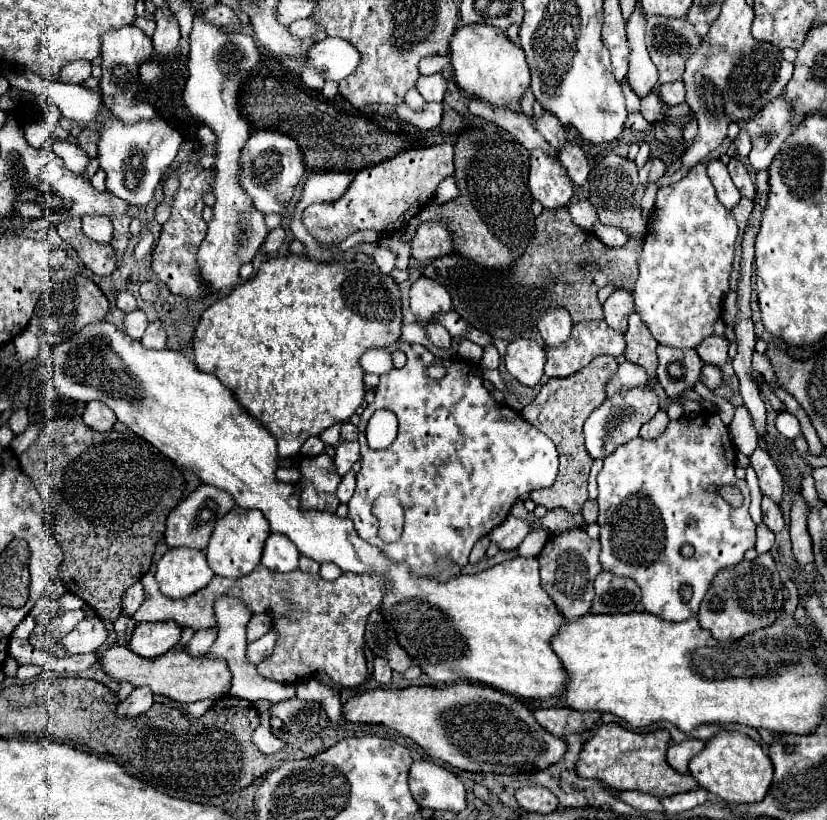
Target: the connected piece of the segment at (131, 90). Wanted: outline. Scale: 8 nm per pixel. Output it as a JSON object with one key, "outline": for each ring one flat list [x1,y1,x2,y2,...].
{"outline":[[126,26,120,30,110,30,104,34,104,46,102,46,102,78,100,78,100,90,104,96,104,104,110,112,116,112,118,118,124,122,138,122,156,118,156,112,150,104,142,102,138,98,138,90,142,86,140,80,140,66,148,62,154,54,152,40,136,26]]}

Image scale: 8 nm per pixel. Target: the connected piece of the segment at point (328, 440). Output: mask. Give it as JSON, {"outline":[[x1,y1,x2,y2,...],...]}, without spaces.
{"outline":[[338,422,338,424,334,424,334,426,330,426,328,430,324,430,322,434,320,434,320,440,324,442,324,444,328,444,328,446,338,446,340,444,340,430,342,430,342,424]]}

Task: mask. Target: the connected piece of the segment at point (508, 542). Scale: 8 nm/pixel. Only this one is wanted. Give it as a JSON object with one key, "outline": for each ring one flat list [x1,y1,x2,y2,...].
{"outline":[[509,514,506,522,502,522,496,530,492,530,490,540,498,544,498,550,502,552,516,549,530,532,532,520,522,520]]}

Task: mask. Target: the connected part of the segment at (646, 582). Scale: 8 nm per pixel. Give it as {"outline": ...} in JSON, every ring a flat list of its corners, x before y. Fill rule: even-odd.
{"outline":[[700,412,696,416,680,416,678,420,670,420,670,424,666,426,664,434,654,438,654,440,644,440,644,438,634,438,632,442,616,448,606,460,604,460,604,468,598,474,598,504,600,504,600,514,598,514,598,524,600,524,600,544,602,544,602,552,600,552,600,564,606,572,614,574,614,576,624,576,624,578,632,578,640,588,642,588,642,606,646,612,656,614,662,620,668,622,680,622,680,620,688,620,692,616,696,616,696,610,700,606,700,600,704,598,714,574,726,566,738,564,744,558,744,552,748,548,752,548,756,544,756,524,752,522,750,514,748,514,748,504,750,504,750,494,742,492,744,496,744,504,740,508,732,508,714,488,718,486,736,486,738,478,734,476,736,470,736,448,732,446,730,440,730,432,728,426,720,420,718,414,710,414,710,412],[690,544,694,546,694,554,690,558,684,558,680,554,682,546],[688,584,692,588,692,598,688,602,684,602,680,598,680,586]]}

